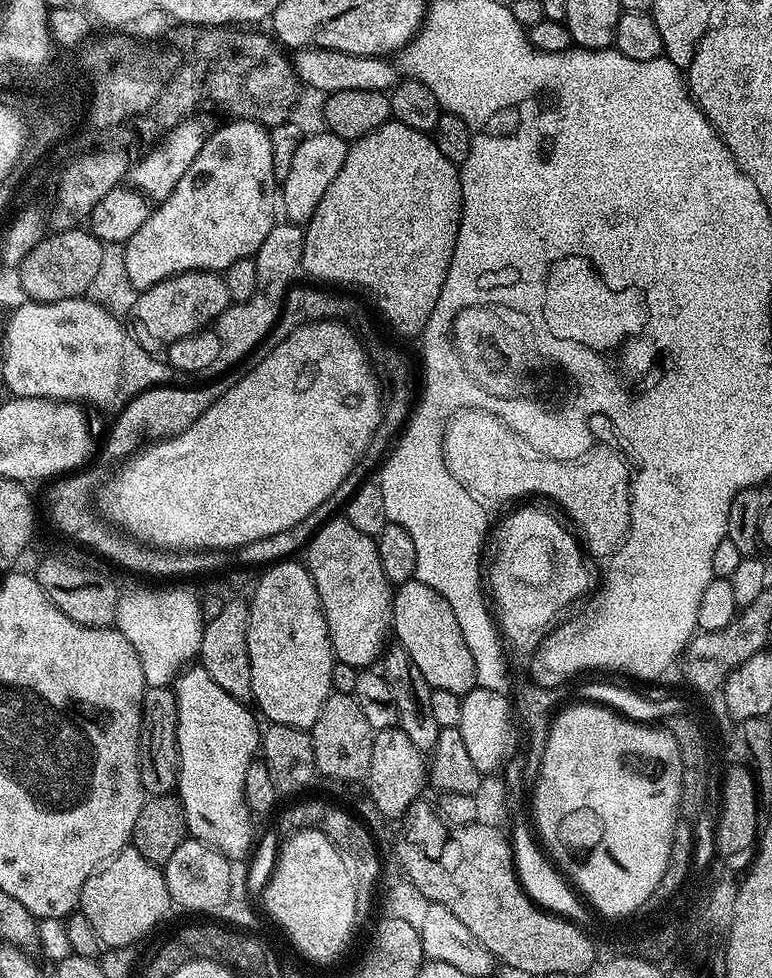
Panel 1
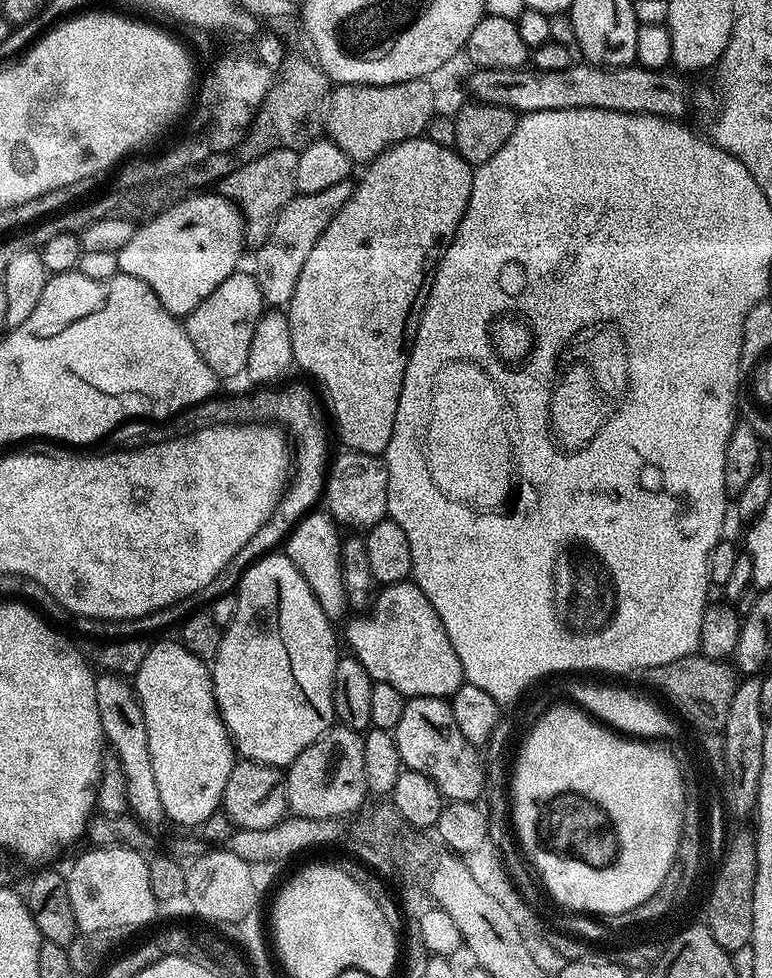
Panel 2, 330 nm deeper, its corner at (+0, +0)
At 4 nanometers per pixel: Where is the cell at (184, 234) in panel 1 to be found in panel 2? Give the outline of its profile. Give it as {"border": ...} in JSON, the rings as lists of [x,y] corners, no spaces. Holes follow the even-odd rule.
{"border":[[[204,194],[185,195],[180,198],[184,200],[178,201],[173,208],[165,207],[151,220],[141,223],[133,231],[130,242],[126,242],[126,246],[122,246],[118,253],[119,271],[146,282],[164,309],[177,318],[187,318],[198,306],[198,302],[202,302],[202,298],[214,294],[214,290],[218,290],[218,286],[222,286],[222,282],[226,282],[226,278],[237,271],[240,251],[246,248],[242,239],[244,219],[240,216],[239,208],[219,194],[200,195]]]}

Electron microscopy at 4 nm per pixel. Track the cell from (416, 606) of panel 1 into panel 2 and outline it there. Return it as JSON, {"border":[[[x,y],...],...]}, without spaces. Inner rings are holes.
{"border":[[[401,582],[381,587],[375,593],[370,607],[361,616],[347,621],[348,629],[344,636],[348,639],[347,651],[355,656],[362,666],[366,666],[366,674],[374,682],[386,682],[386,686],[394,686],[405,698],[413,696],[439,696],[451,698],[465,683],[462,662],[458,662],[458,654],[454,654],[454,646],[450,646],[450,638],[446,638],[446,630],[442,626],[442,618],[438,618],[438,610],[430,606],[430,598],[422,594],[415,582]]]}

